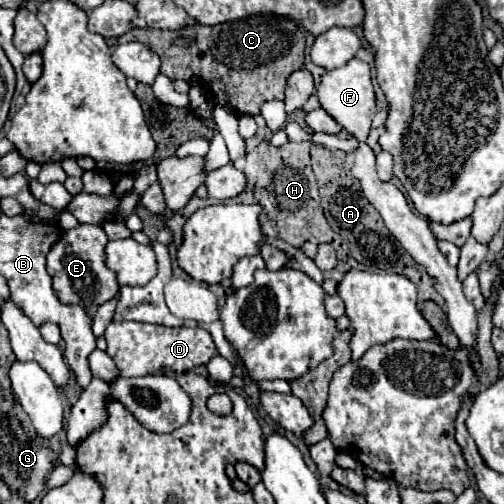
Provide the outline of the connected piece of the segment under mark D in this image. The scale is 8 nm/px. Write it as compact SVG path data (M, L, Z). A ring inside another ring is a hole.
M114 320L106 328L104 338L108 342L106 354L110 354L110 358L114 358L118 372L126 378L156 374L160 368L188 372L192 368L208 364L208 360L216 352L216 346L214 346L210 334L202 328L166 328L166 326L144 324L144 322Z

